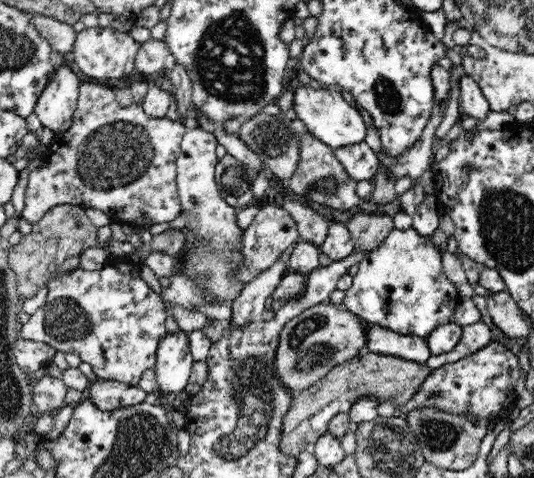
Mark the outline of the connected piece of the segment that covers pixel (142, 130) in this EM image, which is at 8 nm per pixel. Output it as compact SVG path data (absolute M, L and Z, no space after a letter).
M83 80L73 115L74 125L53 138L46 154L46 165L42 168L34 166L30 171L20 217L33 225L42 219L50 207L62 203L79 205L85 209L100 209L108 215L111 222L140 228L163 224L180 215L183 209L177 190L175 161L179 155L185 127L182 123L167 118L152 118L143 110L143 97L148 93L149 86L146 81L133 83L130 89L134 95L134 103L130 107L122 107L116 101L111 84Z

